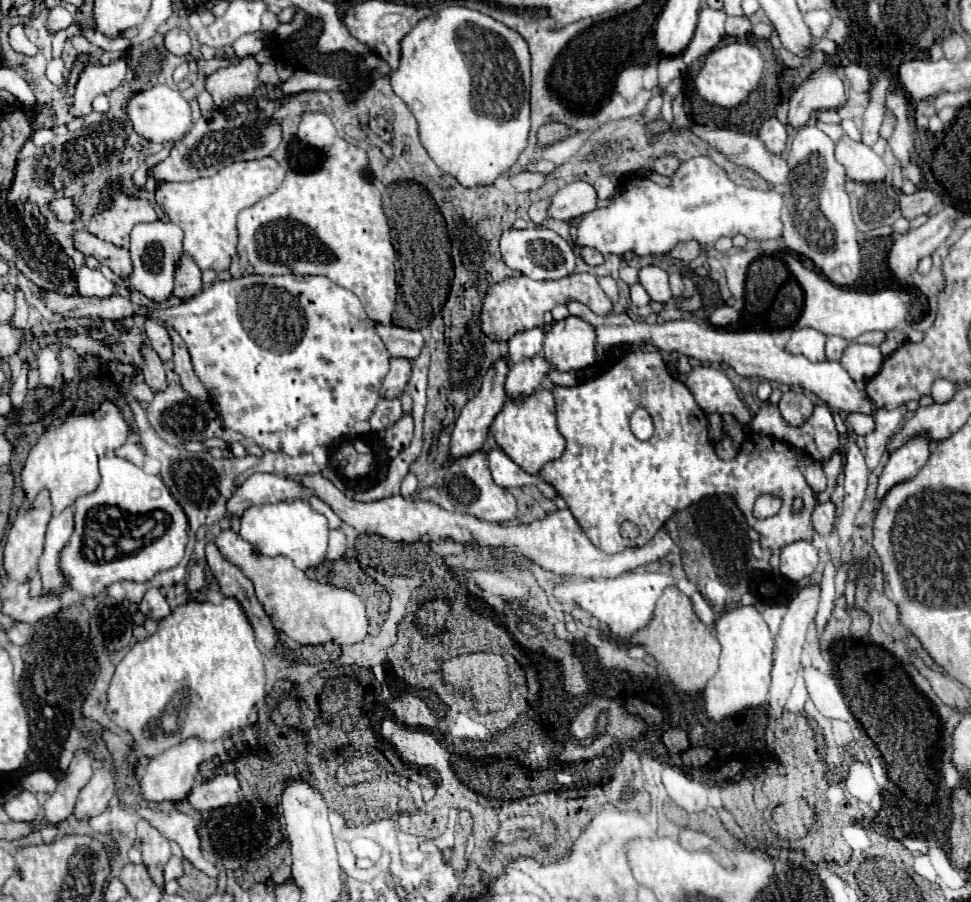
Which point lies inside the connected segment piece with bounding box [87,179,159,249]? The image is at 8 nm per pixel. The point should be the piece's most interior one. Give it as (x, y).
(121, 212)

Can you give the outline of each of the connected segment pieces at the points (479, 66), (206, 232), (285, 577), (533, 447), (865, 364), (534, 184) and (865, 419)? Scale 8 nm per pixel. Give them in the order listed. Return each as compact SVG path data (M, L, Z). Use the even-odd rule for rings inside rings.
M453 5L453 7L445 7L435 15L423 17L423 21L419 21L419 25L415 25L415 29L411 29L411 33L407 33L407 37L403 37L401 41L401 61L399 67L395 71L391 71L387 75L389 85L393 89L393 93L397 97L401 97L407 107L411 109L413 117L419 123L419 137L423 147L427 149L429 157L449 175L453 175L463 187L475 187L475 185L489 185L493 183L499 175L507 173L507 169L517 161L519 153L525 149L527 145L527 135L529 135L529 83L531 83L531 55L529 55L529 45L527 41L511 27L495 21L493 17L461 7L461 5Z
M265 157L227 165L217 175L207 179L195 179L189 183L165 183L157 187L155 199L171 217L171 221L185 231L183 249L195 259L195 263L201 269L213 269L219 273L229 267L231 257L235 255L237 213L273 193L281 185L283 177L285 167L279 165L273 157Z
M223 531L215 545L227 561L239 567L253 581L259 603L269 613L275 629L285 635L283 647L287 649L287 657L296 659L296 652L302 645L321 645L327 641L337 645L355 645L367 637L369 617L363 597L353 591L309 579L289 557L263 557L255 553L253 545L233 531Z
M539 389L531 393L531 397L523 397L523 401L507 399L503 409L491 423L491 433L497 445L527 473L537 475L539 469L553 459L559 459L565 449L565 439L557 431L555 423L555 403L551 391Z
M849 343L849 347L845 349L839 363L847 369L847 373L851 375L853 381L867 383L881 369L883 355L881 355L879 347L875 347L875 345Z
M517 173L509 177L509 183L517 189L517 191L535 191L543 185L545 175L541 173Z
M849 413L845 421L849 423L849 427L851 427L857 435L867 435L867 433L871 433L873 427L875 427L873 417L869 417L869 415L861 415L861 413Z

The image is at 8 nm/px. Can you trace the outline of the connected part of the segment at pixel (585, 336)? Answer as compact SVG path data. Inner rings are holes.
M569 315L567 319L551 323L543 345L543 355L553 367L559 371L583 369L595 363L595 353L595 327L589 321Z

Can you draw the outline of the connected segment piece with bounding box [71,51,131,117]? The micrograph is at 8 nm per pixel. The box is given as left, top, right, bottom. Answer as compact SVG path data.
M127 51L127 53L123 53L121 57L117 57L109 65L87 65L83 69L83 73L79 75L77 91L73 95L75 103L71 107L71 113L75 117L91 113L93 97L99 95L99 93L113 91L125 79L129 57L131 57L131 53Z

